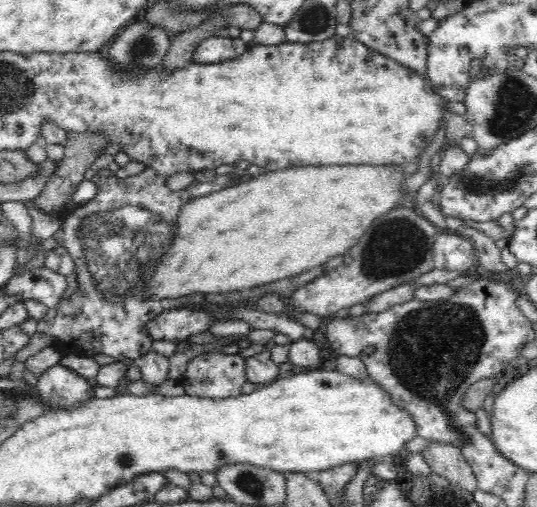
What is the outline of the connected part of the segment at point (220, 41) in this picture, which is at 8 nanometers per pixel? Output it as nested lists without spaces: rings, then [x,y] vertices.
[[[211,36],[197,45],[193,61],[201,64],[227,62],[233,58],[241,57],[241,54],[245,54],[247,47],[249,44],[240,37]]]

